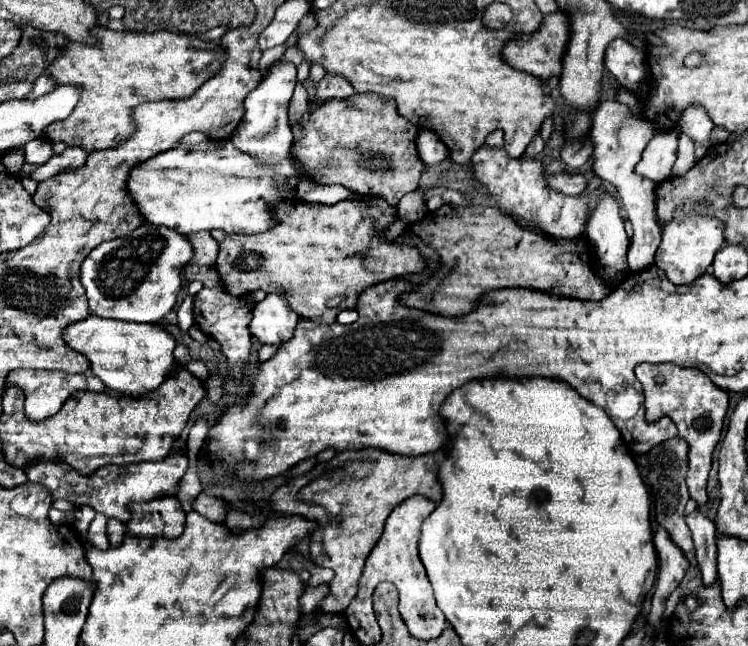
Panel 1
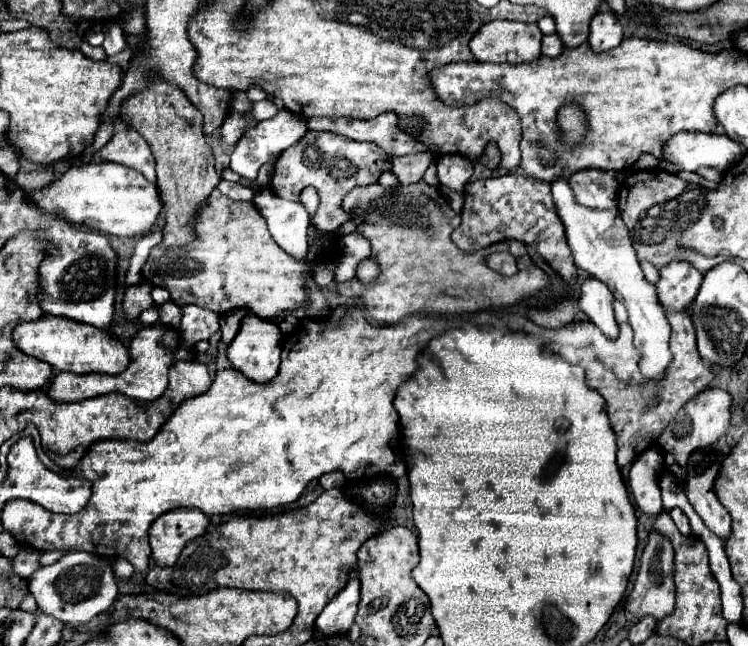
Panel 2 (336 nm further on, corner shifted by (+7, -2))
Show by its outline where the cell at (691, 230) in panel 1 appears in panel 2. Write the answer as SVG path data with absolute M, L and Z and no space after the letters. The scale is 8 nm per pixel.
M674 261L660 269L658 299L666 309L680 311L696 297L702 273L688 261Z

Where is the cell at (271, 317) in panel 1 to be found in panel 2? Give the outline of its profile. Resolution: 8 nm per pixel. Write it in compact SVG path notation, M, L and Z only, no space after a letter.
M244 317L240 321L240 331L228 347L228 359L236 369L240 369L246 377L254 381L270 381L280 367L280 353L282 353L282 333L276 323L260 317Z

